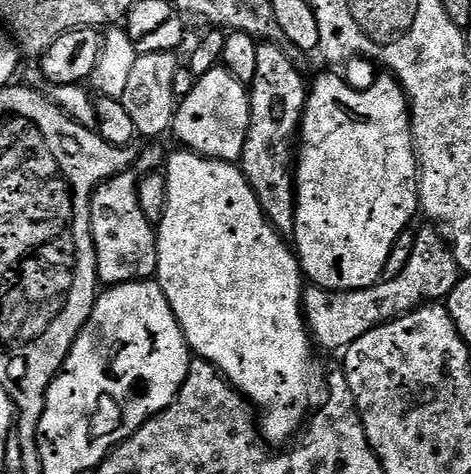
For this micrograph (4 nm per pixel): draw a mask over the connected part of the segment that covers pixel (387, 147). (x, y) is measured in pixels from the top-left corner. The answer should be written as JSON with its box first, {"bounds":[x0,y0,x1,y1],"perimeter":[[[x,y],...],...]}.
{"bounds":[294,72,420,292],"perimeter":[[[328,72],[325,76],[318,77],[316,81],[311,81],[308,89],[308,101],[304,104],[304,118],[300,122],[300,131],[298,133],[298,159],[296,162],[296,230],[294,233],[294,251],[300,262],[300,271],[304,273],[305,277],[307,277],[315,287],[318,288],[329,288],[335,292],[345,292],[346,290],[362,290],[363,288],[369,288],[371,284],[379,284],[384,274],[386,258],[390,258],[390,250],[394,246],[394,242],[409,227],[408,223],[411,222],[412,215],[417,215],[420,206],[420,169],[416,162],[416,142],[412,138],[412,113],[408,110],[408,97],[405,95],[402,86],[396,80],[395,76],[391,74],[383,75],[384,76],[378,77],[369,88],[364,88],[359,92],[358,89],[351,88],[342,77],[335,76],[334,73]]]}

